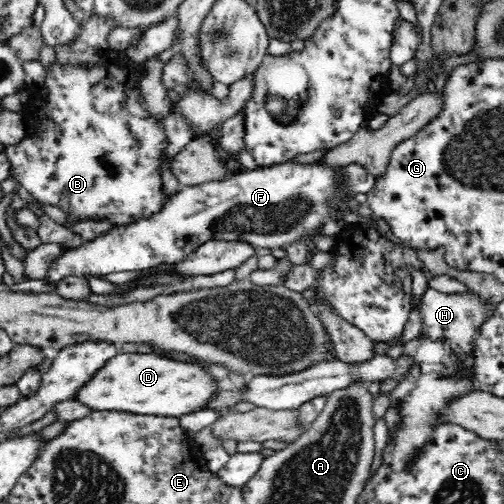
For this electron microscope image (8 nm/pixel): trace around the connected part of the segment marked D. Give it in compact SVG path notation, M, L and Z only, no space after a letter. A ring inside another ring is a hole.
M156 351L150 353L119 352L95 372L95 375L78 391L75 398L95 411L123 411L124 413L181 417L207 408L219 391L218 382L204 366L197 362L182 362L166 358Z

